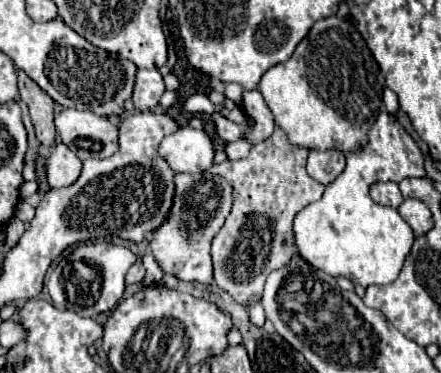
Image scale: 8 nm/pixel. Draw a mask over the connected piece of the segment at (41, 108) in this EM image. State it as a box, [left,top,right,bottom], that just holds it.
[17,70,55,146]

